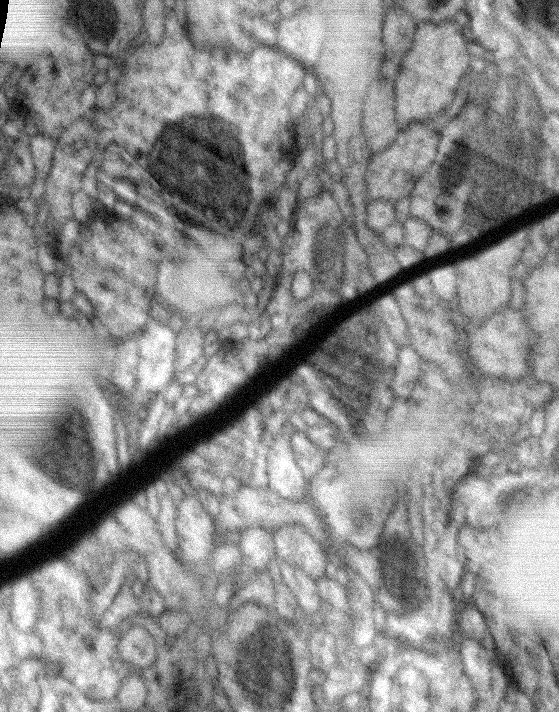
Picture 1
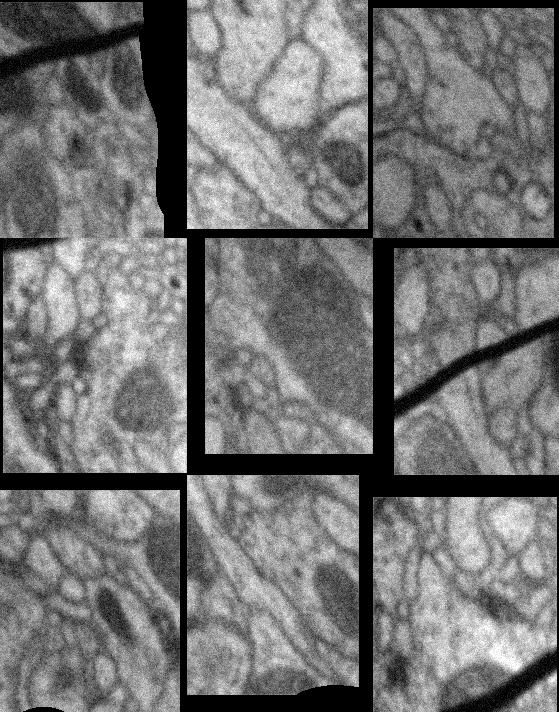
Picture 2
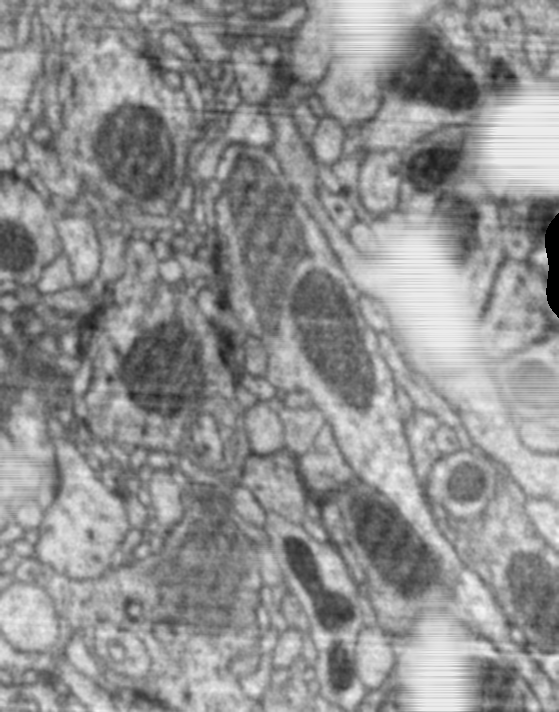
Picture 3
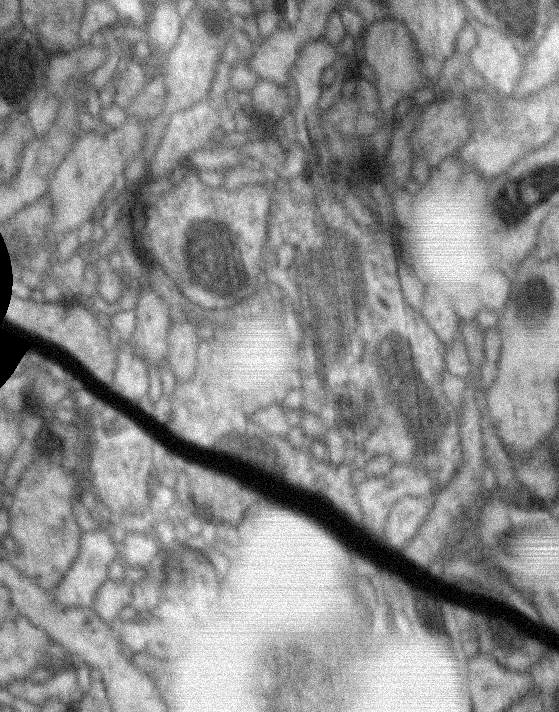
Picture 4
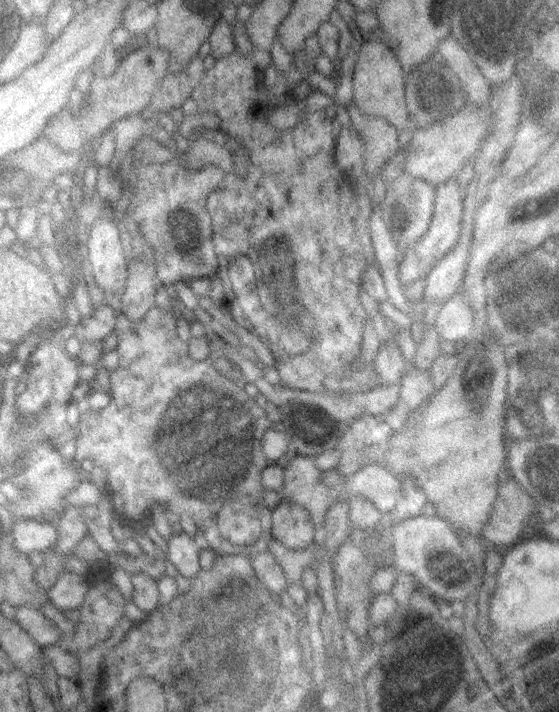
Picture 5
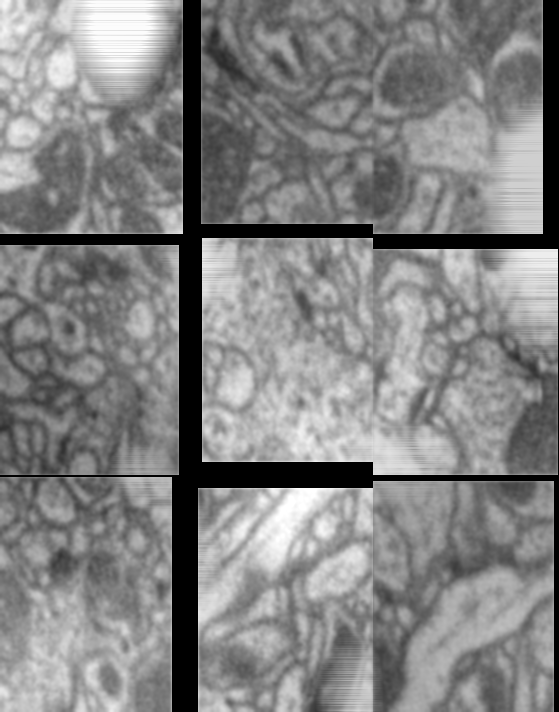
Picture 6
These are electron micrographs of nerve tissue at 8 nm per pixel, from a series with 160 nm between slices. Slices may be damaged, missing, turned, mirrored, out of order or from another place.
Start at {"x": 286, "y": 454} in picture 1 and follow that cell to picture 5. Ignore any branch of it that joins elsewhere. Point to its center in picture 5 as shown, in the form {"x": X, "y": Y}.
{"x": 302, "y": 487}

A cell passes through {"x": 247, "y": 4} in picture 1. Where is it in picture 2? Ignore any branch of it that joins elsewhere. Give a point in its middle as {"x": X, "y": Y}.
{"x": 513, "y": 521}

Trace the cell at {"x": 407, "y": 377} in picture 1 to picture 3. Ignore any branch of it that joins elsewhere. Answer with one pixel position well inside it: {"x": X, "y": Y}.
{"x": 423, "y": 396}

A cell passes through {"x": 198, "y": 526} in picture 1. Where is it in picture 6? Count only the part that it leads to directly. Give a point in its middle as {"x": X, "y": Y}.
{"x": 139, "y": 324}

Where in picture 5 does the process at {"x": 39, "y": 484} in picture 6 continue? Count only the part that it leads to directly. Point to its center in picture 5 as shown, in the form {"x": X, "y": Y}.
{"x": 291, "y": 527}

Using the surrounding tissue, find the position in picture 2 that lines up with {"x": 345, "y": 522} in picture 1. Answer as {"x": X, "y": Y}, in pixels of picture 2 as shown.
{"x": 115, "y": 530}

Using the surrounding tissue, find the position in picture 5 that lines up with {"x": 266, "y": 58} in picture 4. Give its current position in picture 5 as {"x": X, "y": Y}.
{"x": 242, "y": 42}

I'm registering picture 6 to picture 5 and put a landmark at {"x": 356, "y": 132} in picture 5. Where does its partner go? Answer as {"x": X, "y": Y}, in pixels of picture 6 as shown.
{"x": 357, "y": 349}

